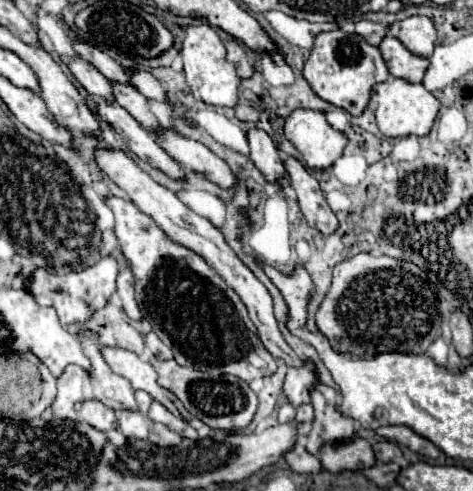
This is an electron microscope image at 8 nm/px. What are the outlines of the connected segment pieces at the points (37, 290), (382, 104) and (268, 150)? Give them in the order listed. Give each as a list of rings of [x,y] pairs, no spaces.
[[[112,257],[100,259],[94,267],[88,267],[80,273],[68,273],[64,277],[52,275],[46,269],[36,269],[30,275],[30,295],[38,305],[50,305],[56,309],[60,323],[70,325],[70,323],[84,323],[88,321],[98,309],[102,309],[112,293],[116,291],[116,277],[118,277],[118,263]]]
[[[390,77],[384,83],[372,87],[372,105],[376,107],[376,123],[386,137],[404,137],[418,135],[424,137],[434,125],[436,113],[440,109],[440,101],[424,89],[424,85],[414,85],[400,77]]]
[[[250,129],[248,131],[248,143],[250,143],[250,159],[252,163],[262,171],[262,175],[268,181],[278,181],[286,175],[284,163],[278,155],[276,143],[270,139],[270,135],[264,129]]]

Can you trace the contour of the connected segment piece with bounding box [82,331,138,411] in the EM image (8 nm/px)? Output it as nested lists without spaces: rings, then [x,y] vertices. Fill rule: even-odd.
[[[90,331],[82,333],[84,339],[84,351],[88,359],[92,361],[92,371],[89,374],[88,382],[84,389],[85,399],[95,399],[112,407],[114,411],[120,409],[130,409],[136,411],[136,399],[134,399],[134,389],[130,387],[130,381],[116,375],[108,363],[104,361],[100,353],[100,345],[96,341],[96,335]]]

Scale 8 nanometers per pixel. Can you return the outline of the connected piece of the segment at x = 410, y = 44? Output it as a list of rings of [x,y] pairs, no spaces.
[[[406,17],[402,21],[394,21],[390,27],[390,35],[400,39],[406,49],[416,55],[430,57],[436,45],[436,29],[428,17]]]

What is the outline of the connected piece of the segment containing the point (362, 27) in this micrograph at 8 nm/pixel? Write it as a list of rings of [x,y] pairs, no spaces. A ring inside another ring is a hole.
[[[358,21],[356,23],[356,33],[362,35],[368,43],[372,45],[380,45],[382,39],[386,37],[386,27],[380,25],[380,23],[374,23],[374,21]]]

